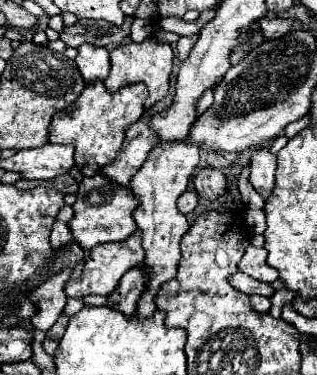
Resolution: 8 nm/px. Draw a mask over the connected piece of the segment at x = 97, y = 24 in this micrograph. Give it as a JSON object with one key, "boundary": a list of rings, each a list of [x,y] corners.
{"boundary":[[[127,17],[121,27],[109,25],[107,21],[93,21],[93,19],[79,19],[75,25],[65,27],[59,33],[59,39],[67,47],[79,47],[83,43],[93,43],[97,47],[105,47],[111,43],[121,43],[129,35],[133,17]]]}

